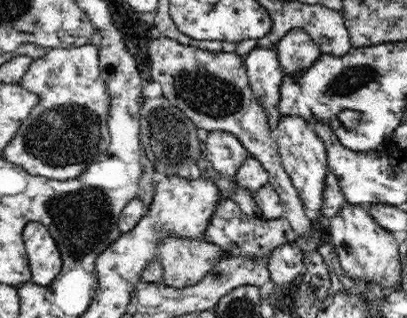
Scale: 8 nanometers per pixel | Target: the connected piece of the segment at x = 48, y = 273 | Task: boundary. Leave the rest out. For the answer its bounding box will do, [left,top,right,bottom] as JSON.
[23,222,62,286]

